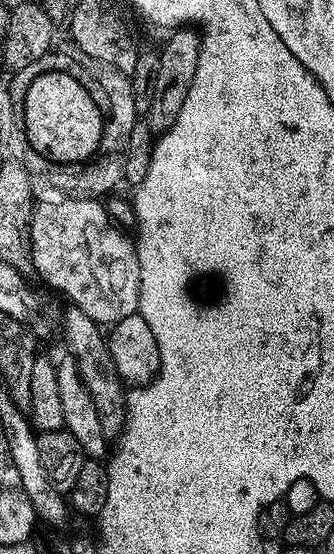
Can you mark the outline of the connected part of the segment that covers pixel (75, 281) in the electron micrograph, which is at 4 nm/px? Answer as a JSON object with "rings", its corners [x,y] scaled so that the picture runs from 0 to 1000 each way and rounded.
{"rings":[[[210,354],[144,365],[114,363],[99,375],[99,394],[87,399],[87,464],[99,469],[108,500],[123,500],[153,522],[198,531],[210,538],[204,543],[260,563],[260,570],[272,570],[293,588],[335,592],[380,578],[380,570],[413,565],[422,500],[407,442],[350,417],[359,413],[335,401],[317,374],[296,366],[290,357]]]}

